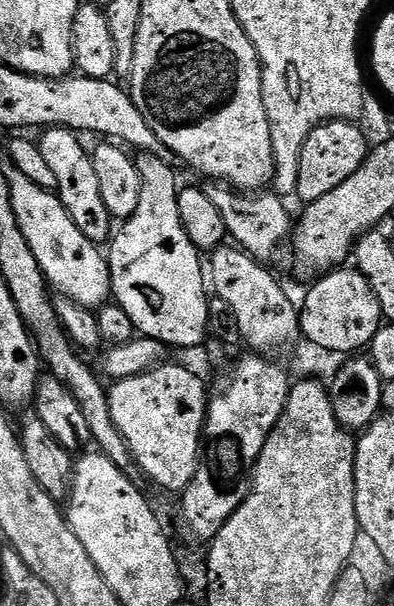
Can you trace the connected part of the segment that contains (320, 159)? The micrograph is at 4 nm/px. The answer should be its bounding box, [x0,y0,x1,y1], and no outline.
[296,121,370,204]

